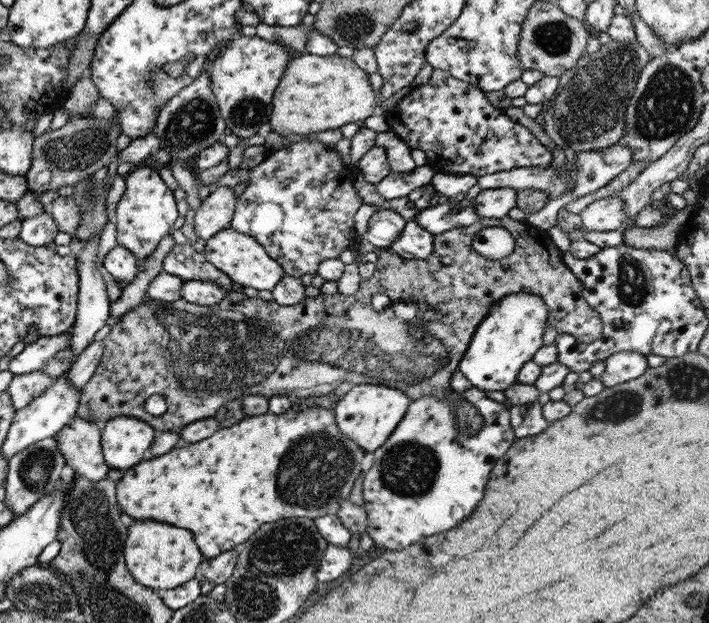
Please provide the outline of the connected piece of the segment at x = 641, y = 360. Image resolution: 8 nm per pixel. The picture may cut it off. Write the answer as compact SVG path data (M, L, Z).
M622 351L610 355L604 360L604 372L601 375L605 387L613 387L643 375L649 367L646 355L639 352Z

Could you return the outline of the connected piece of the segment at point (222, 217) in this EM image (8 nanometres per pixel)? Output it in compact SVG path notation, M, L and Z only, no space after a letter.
M229 186L217 187L211 191L195 211L193 224L195 232L202 241L207 241L217 232L224 230L234 216L237 197Z

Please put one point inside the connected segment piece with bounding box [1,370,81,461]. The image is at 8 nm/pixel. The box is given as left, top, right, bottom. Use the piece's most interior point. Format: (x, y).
(42, 418)

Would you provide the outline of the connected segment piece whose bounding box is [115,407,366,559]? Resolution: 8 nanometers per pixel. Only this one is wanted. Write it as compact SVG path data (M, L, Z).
M312 407L307 410L296 411L296 413L291 409L280 414L274 414L268 410L261 415L245 416L240 422L230 427L221 428L216 431L214 436L210 436L206 440L200 440L196 444L186 444L182 448L176 446L163 455L150 459L144 458L136 466L125 470L123 477L115 484L115 493L121 513L127 521L156 520L156 522L174 524L178 528L188 528L192 532L200 552L208 559L248 541L260 529L260 524L277 522L284 518L318 519L332 514L337 515L340 504L349 499L352 486L354 486L354 482L358 480L358 476L362 472L362 458L364 458L366 452L339 431L335 420L335 412L322 407Z

